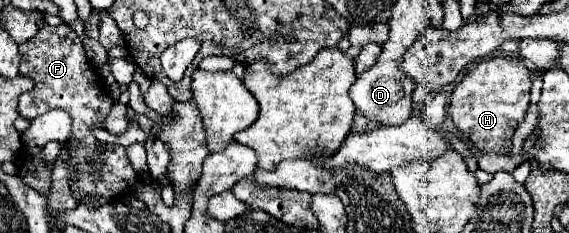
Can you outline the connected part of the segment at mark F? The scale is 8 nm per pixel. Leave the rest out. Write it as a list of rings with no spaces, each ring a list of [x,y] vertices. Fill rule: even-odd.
[[[44,24],[36,38],[20,44],[20,74],[34,80],[34,88],[20,96],[18,114],[26,120],[34,120],[36,116],[62,108],[72,118],[72,132],[66,144],[74,142],[74,162],[78,162],[78,178],[74,178],[74,194],[78,194],[80,204],[90,208],[100,206],[102,202],[118,200],[130,196],[132,186],[140,184],[140,174],[132,168],[124,146],[104,146],[102,154],[96,152],[96,138],[92,128],[104,128],[104,120],[114,106],[114,100],[108,88],[102,82],[102,76],[96,70],[88,70],[90,60],[86,56],[82,40],[76,36],[70,26],[62,24],[58,28],[50,28]]]

